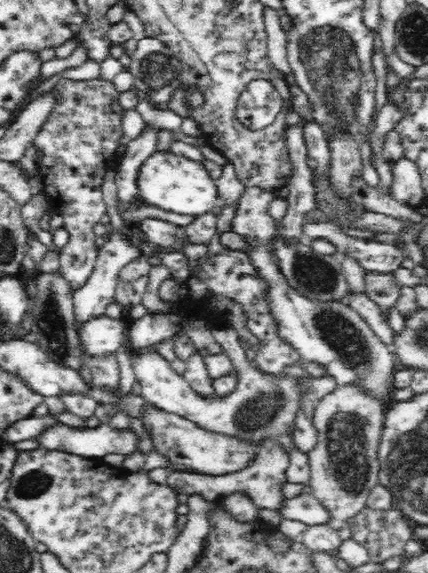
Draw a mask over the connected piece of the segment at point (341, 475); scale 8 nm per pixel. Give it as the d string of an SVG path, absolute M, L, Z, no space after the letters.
M347 385L335 387L330 394L324 395L309 414L309 425L315 429L315 444L305 452L310 470L311 494L318 498L333 516L337 526L357 514L366 505L371 489L380 483L382 464L378 455L386 410L379 400L372 400L359 387Z

